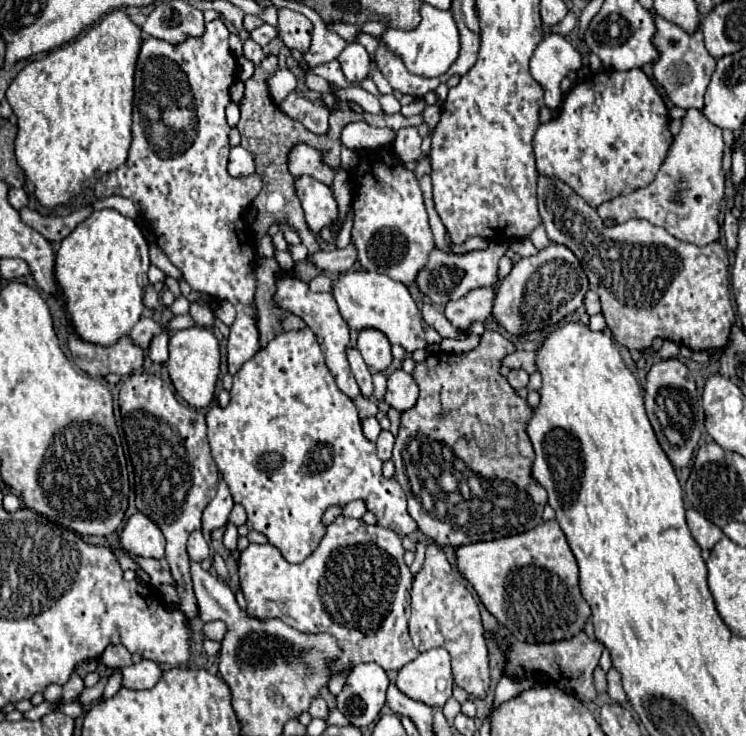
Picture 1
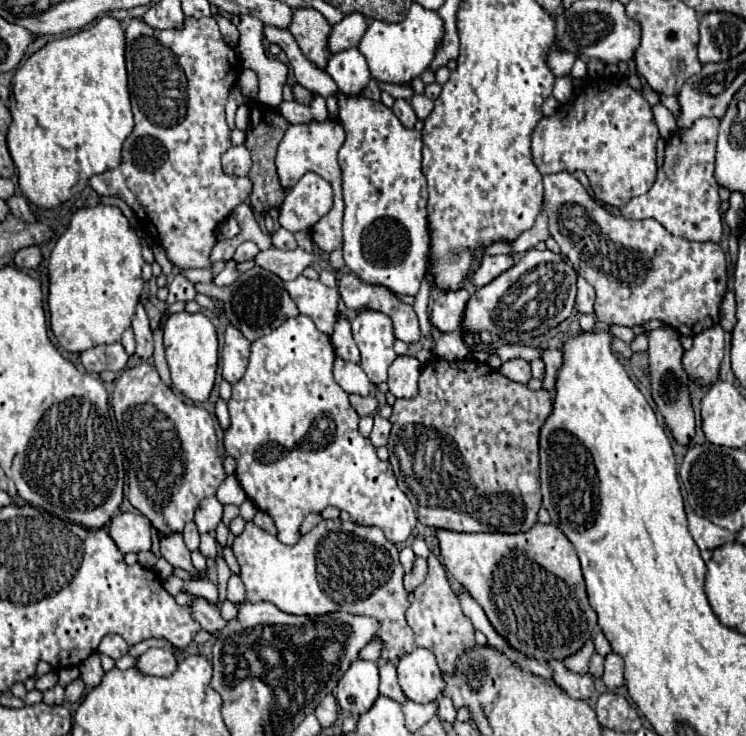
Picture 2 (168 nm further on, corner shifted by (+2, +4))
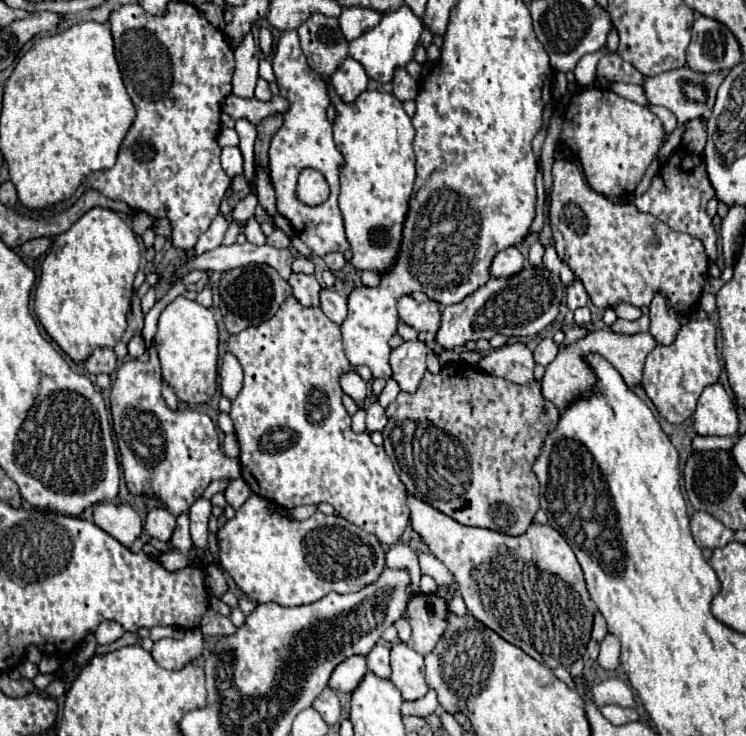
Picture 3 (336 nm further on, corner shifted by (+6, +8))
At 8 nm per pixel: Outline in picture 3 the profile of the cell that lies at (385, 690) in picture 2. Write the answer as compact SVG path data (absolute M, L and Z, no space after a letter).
M377 643L367 655L367 667L369 671L377 673L379 677L385 677L389 679L389 647L383 645L383 643Z

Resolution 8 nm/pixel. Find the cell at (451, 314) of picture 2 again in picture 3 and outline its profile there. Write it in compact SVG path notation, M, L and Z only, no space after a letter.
M401 297L397 301L397 309L399 309L399 319L409 327L413 327L415 331L437 333L441 323L441 311L435 301L417 303L413 297Z

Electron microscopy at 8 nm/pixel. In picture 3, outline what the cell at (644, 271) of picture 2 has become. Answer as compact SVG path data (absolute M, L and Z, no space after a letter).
M555 161L553 163L553 191L551 191L551 227L555 237L555 251L559 259L569 265L569 269L583 281L591 301L597 307L615 307L621 301L627 301L635 307L649 305L653 293L663 291L673 305L673 309L681 315L691 313L699 305L699 297L703 291L703 283L707 279L707 255L705 247L697 237L687 233L677 233L663 221L659 221L651 213L639 211L633 203L611 203L605 195L595 193L581 169L571 161Z

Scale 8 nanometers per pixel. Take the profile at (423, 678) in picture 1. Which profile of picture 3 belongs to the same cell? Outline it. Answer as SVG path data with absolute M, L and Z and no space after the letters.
M395 643L391 647L391 681L405 701L421 699L427 693L423 655L409 649L405 643Z

